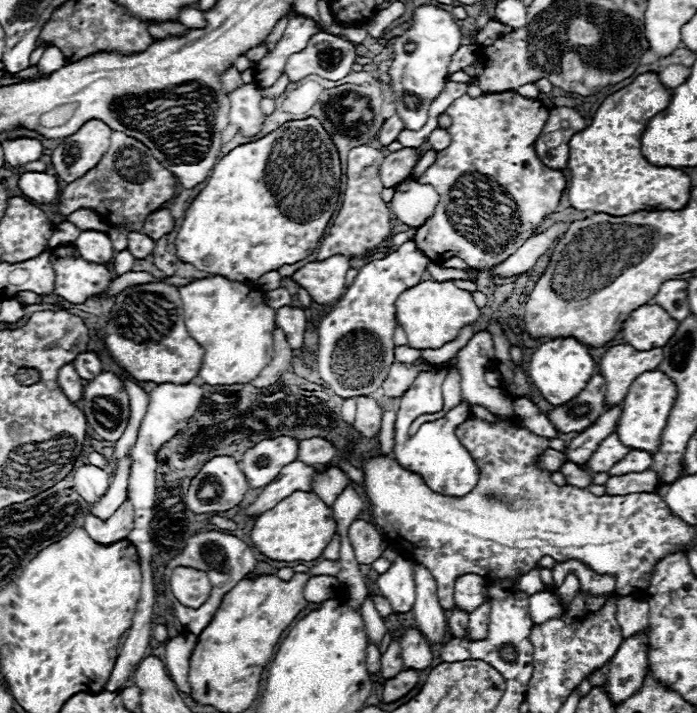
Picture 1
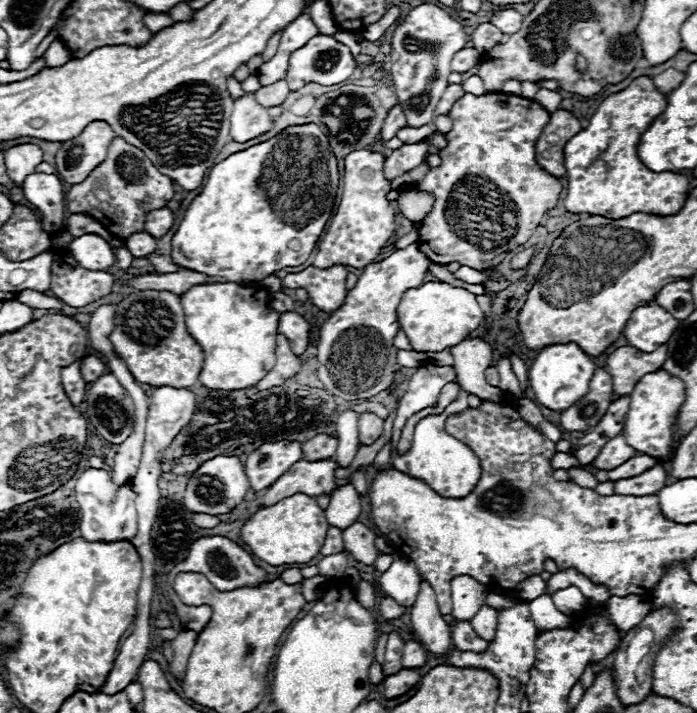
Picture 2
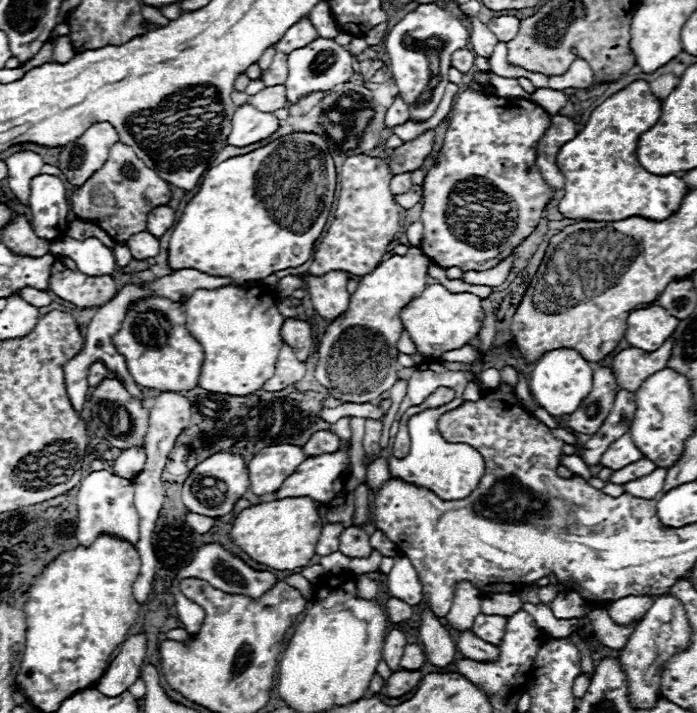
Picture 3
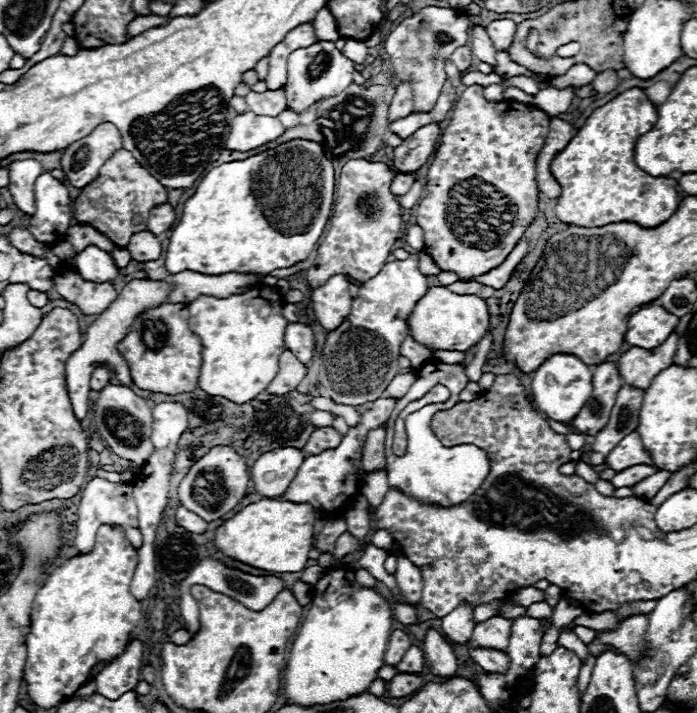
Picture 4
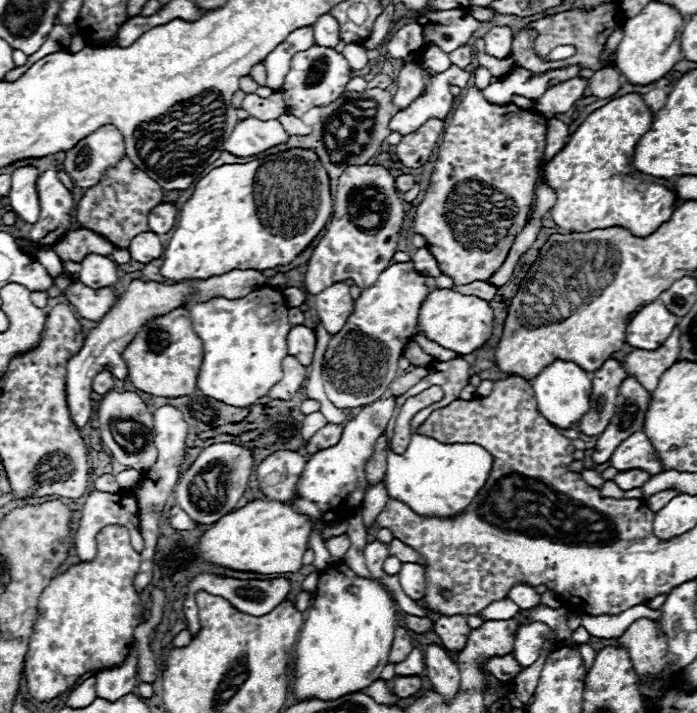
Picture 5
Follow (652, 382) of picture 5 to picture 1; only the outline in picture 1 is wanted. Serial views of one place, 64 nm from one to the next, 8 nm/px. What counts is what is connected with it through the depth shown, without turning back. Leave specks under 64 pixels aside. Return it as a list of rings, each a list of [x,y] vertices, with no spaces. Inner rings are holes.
[[[628,344],[608,348],[598,364],[598,374],[602,374],[606,380],[606,406],[612,408],[620,404],[632,380],[642,372],[656,370],[662,358],[662,348],[654,348],[654,352],[638,352]]]

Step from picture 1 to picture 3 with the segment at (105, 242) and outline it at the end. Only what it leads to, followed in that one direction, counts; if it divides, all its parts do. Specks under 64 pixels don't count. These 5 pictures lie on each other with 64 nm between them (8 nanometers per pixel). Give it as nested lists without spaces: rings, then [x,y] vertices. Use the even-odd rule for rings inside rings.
[[[62,236],[62,240],[50,242],[50,254],[68,256],[76,262],[78,270],[88,276],[112,276],[116,270],[116,260],[110,248],[106,248],[100,240],[70,240]]]

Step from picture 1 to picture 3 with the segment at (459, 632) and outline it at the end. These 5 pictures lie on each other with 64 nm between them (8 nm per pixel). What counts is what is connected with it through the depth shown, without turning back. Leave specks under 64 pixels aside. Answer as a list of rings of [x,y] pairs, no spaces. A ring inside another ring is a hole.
[[[472,630],[462,632],[456,640],[456,646],[462,652],[462,656],[466,656],[466,658],[486,660],[486,662],[498,658],[498,648],[494,644],[486,644],[484,640],[478,640],[478,636],[474,636]]]

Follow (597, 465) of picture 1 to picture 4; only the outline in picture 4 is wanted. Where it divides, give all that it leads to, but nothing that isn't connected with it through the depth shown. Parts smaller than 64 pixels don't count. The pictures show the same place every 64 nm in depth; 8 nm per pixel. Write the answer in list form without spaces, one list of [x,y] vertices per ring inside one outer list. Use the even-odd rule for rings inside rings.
[[[632,432],[630,436],[624,436],[606,456],[606,464],[612,470],[622,470],[622,468],[630,468],[634,464],[652,464],[652,458],[648,456],[648,452],[644,450],[640,436],[636,432]]]

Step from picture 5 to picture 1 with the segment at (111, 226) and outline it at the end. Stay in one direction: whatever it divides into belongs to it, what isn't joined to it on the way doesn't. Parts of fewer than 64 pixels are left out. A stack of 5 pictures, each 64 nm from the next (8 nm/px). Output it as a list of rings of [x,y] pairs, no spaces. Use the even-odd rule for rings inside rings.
[[[112,132],[106,156],[102,156],[102,160],[90,172],[86,172],[86,176],[66,184],[66,188],[60,190],[58,212],[68,216],[78,208],[92,208],[104,222],[128,222],[132,230],[140,232],[146,216],[168,202],[174,196],[174,188],[176,176],[162,168],[162,164],[150,156],[150,150],[140,140],[134,140],[124,132]]]

